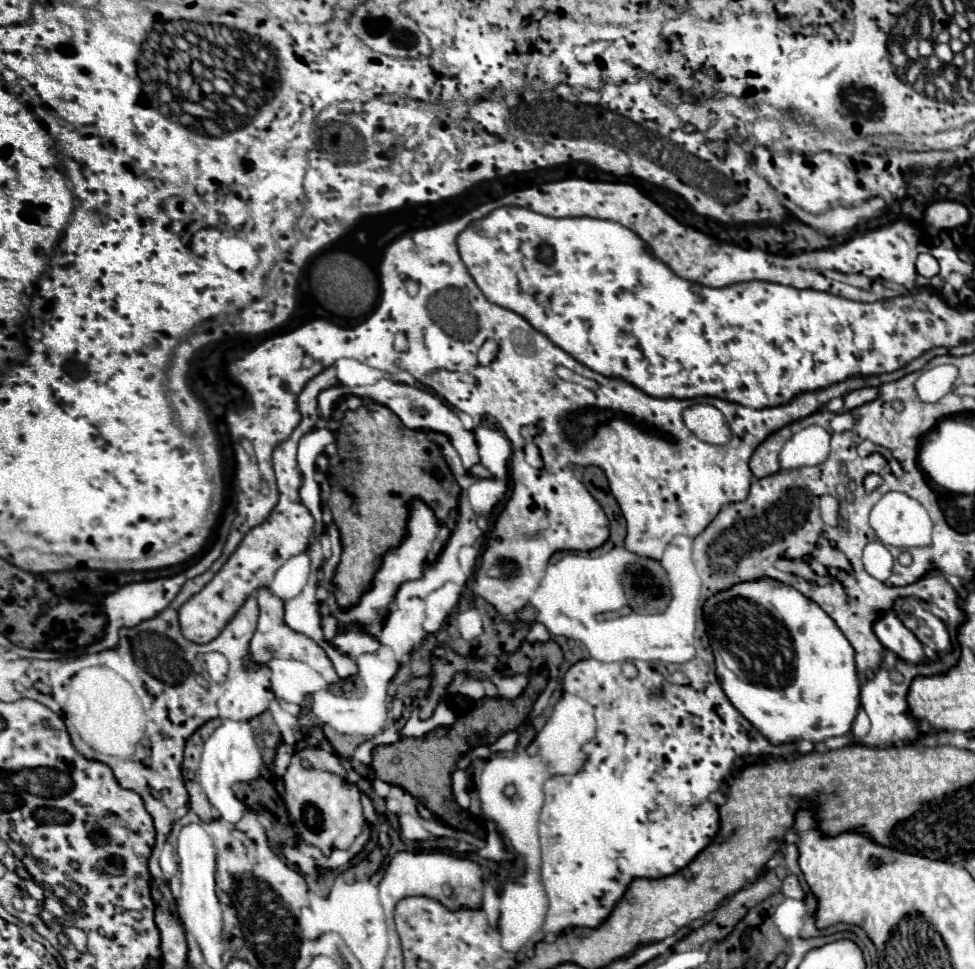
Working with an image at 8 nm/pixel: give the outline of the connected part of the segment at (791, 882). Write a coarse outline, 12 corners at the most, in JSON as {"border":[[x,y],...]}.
{"border":[[795,874],[783,880],[781,892],[787,898],[805,900],[805,892]]}

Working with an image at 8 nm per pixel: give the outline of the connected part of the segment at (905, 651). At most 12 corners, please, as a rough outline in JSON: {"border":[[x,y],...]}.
{"border":[[891,610],[875,620],[879,642],[901,660],[925,660],[921,642]]}

